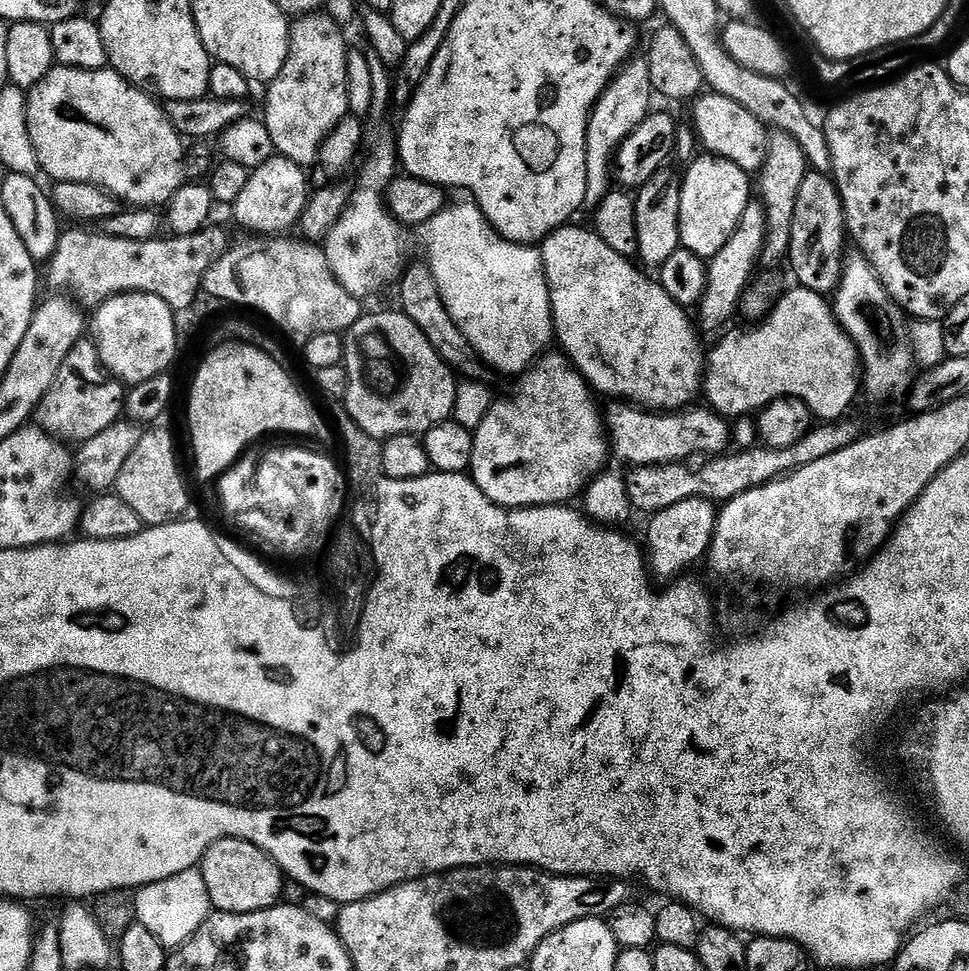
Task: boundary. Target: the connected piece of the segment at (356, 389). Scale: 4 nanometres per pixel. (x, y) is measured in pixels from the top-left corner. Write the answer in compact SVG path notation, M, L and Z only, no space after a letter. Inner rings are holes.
M403 311L372 312L364 314L354 322L344 336L344 362L342 367L348 371L348 395L346 407L354 422L368 435L381 442L390 436L420 436L434 426L452 419L457 377L446 361L436 353L434 346L414 326L409 316Z

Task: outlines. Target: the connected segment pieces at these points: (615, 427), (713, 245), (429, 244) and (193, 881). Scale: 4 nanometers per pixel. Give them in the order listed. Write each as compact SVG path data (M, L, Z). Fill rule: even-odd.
M614 402L604 412L605 427L613 455L631 467L683 463L694 456L719 456L727 453L733 441L729 421L708 408L675 413L649 412L626 402Z
M700 154L687 165L688 173L682 176L680 185L680 243L694 254L705 258L711 258L726 246L731 236L739 226L743 211L746 210L749 201L754 196L754 184L750 181L749 173L744 172L734 162L724 160L720 156Z
M472 202L467 203L445 207L428 223L425 231L428 233L424 236L424 248L428 251L426 263L450 318L472 344L473 353L490 367L516 378L545 355L549 351L548 343L554 340L552 303L544 273L544 257L535 247L499 236L480 207Z
M199 867L187 868L165 880L146 884L135 893L136 919L169 950L181 948L208 921L213 911L210 894Z

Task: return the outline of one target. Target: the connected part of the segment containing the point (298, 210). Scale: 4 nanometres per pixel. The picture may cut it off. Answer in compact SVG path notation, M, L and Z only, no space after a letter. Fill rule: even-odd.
M274 154L262 166L251 169L246 186L241 194L237 196L234 203L236 210L236 220L244 228L249 228L249 233L264 234L260 232L274 232L270 234L284 234L287 228L295 229L300 223L301 216L304 215L304 208L310 199L310 182L304 178L305 169L301 165L290 162L286 157Z

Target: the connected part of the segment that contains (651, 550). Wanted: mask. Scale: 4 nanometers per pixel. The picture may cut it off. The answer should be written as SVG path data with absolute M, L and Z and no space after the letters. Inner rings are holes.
M690 497L683 499L682 502L675 503L674 506L667 507L655 513L649 520L648 526L648 544L646 543L646 554L651 573L663 582L670 582L677 579L686 568L691 569L699 559L702 560L708 549L711 547L713 532L716 529L716 517L718 515L717 505L709 498Z

